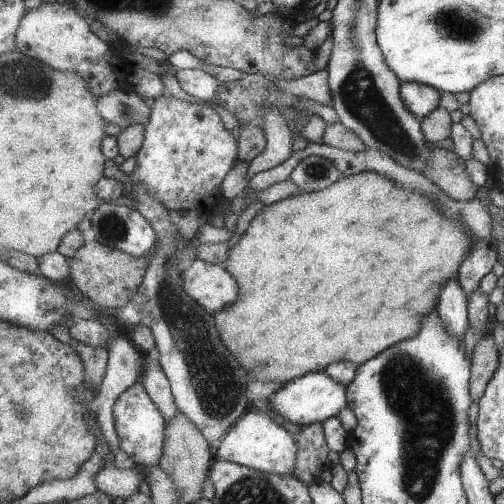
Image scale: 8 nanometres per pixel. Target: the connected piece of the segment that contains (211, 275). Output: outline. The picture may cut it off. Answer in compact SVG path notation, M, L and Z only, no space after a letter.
M197 258L184 268L183 285L205 309L217 313L239 301L241 286L226 266Z

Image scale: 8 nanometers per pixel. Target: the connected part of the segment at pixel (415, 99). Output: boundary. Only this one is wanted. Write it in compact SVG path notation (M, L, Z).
M403 83L400 91L403 103L415 117L425 119L439 107L441 92L420 83Z

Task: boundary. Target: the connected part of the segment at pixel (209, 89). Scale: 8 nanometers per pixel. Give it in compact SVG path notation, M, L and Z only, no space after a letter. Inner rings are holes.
M184 69L177 71L177 77L183 90L197 100L214 102L217 94L220 94L222 84L214 75L196 69Z

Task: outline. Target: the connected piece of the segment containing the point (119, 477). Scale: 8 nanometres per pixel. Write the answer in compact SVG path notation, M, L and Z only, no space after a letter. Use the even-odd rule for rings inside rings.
M116 466L104 467L95 476L95 483L99 491L109 494L113 498L121 497L126 500L137 492L139 484L146 478L137 468L121 469Z

